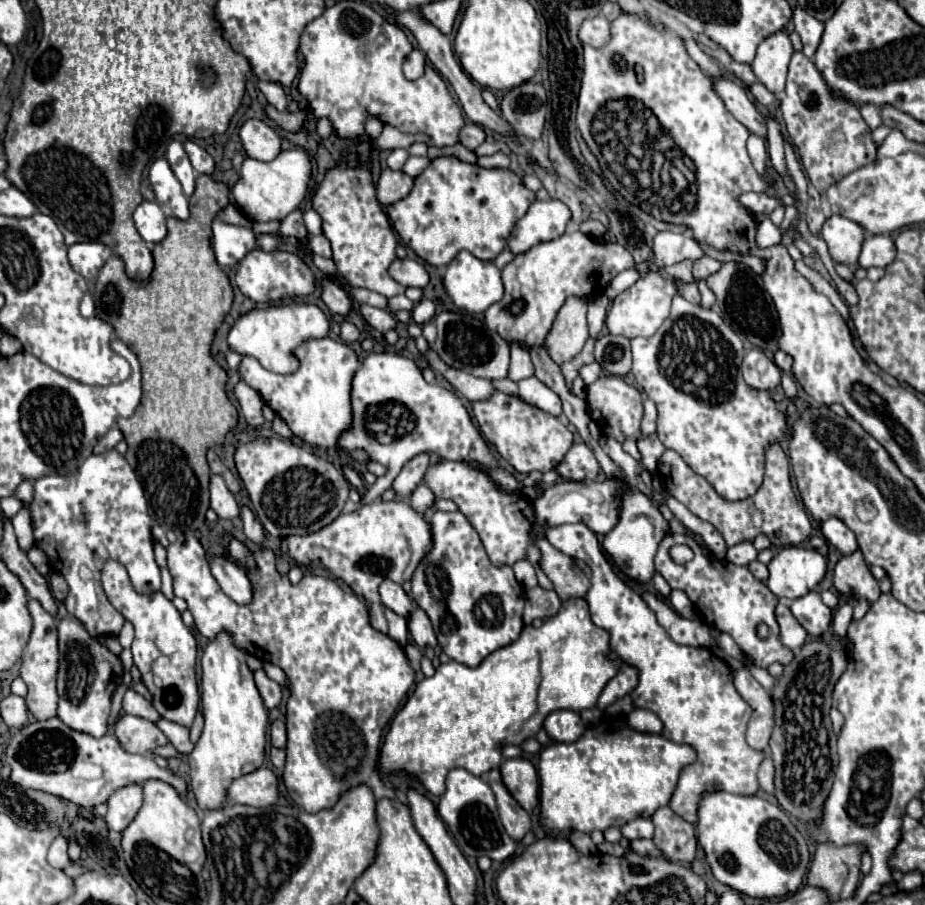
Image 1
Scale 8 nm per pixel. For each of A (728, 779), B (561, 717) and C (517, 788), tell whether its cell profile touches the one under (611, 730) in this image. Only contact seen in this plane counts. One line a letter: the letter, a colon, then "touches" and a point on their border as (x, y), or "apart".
A: touches (682, 768)
B: touches (571, 742)
C: touches (538, 784)

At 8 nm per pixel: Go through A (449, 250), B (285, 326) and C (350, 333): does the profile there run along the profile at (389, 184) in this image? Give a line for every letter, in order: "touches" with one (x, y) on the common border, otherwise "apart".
A: touches (402, 198)
B: apart
C: apart

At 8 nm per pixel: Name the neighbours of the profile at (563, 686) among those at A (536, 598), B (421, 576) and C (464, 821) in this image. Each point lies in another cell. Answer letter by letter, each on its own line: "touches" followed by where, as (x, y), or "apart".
A: touches (555, 613)
B: touches (489, 653)
C: touches (461, 768)

